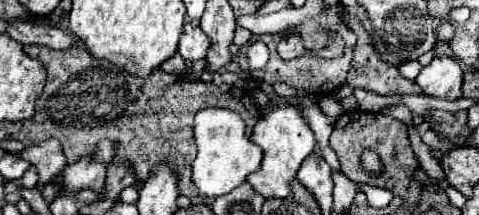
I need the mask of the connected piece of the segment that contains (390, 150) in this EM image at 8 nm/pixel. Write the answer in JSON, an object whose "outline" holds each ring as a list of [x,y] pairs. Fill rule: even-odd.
{"outline":[[[357,113],[353,117],[339,117],[329,143],[341,161],[343,175],[347,175],[351,181],[367,183],[373,187],[383,187],[383,189],[389,189],[393,195],[401,195],[401,197],[421,193],[421,183],[415,179],[415,171],[421,169],[421,165],[411,149],[407,125],[403,121],[399,121],[391,115],[381,115],[381,113],[375,113],[375,115],[373,113],[363,113],[363,115]],[[367,147],[377,151],[379,157],[383,159],[383,163],[385,163],[383,177],[371,177],[369,173],[365,173],[361,169],[361,163],[359,163],[361,151]]]}

